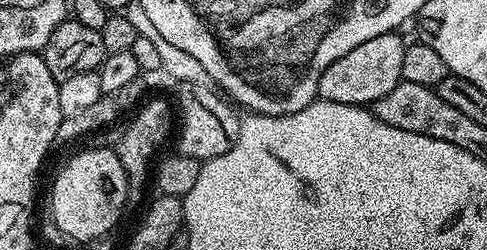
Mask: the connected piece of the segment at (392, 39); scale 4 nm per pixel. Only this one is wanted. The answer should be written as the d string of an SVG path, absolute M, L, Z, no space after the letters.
M387 31L382 33L382 37L362 41L362 45L350 49L346 57L338 57L338 61L334 61L334 65L322 73L322 81L318 81L319 98L362 107L378 101L378 97L386 97L394 85L402 82L402 53L405 46L406 39L396 31Z

